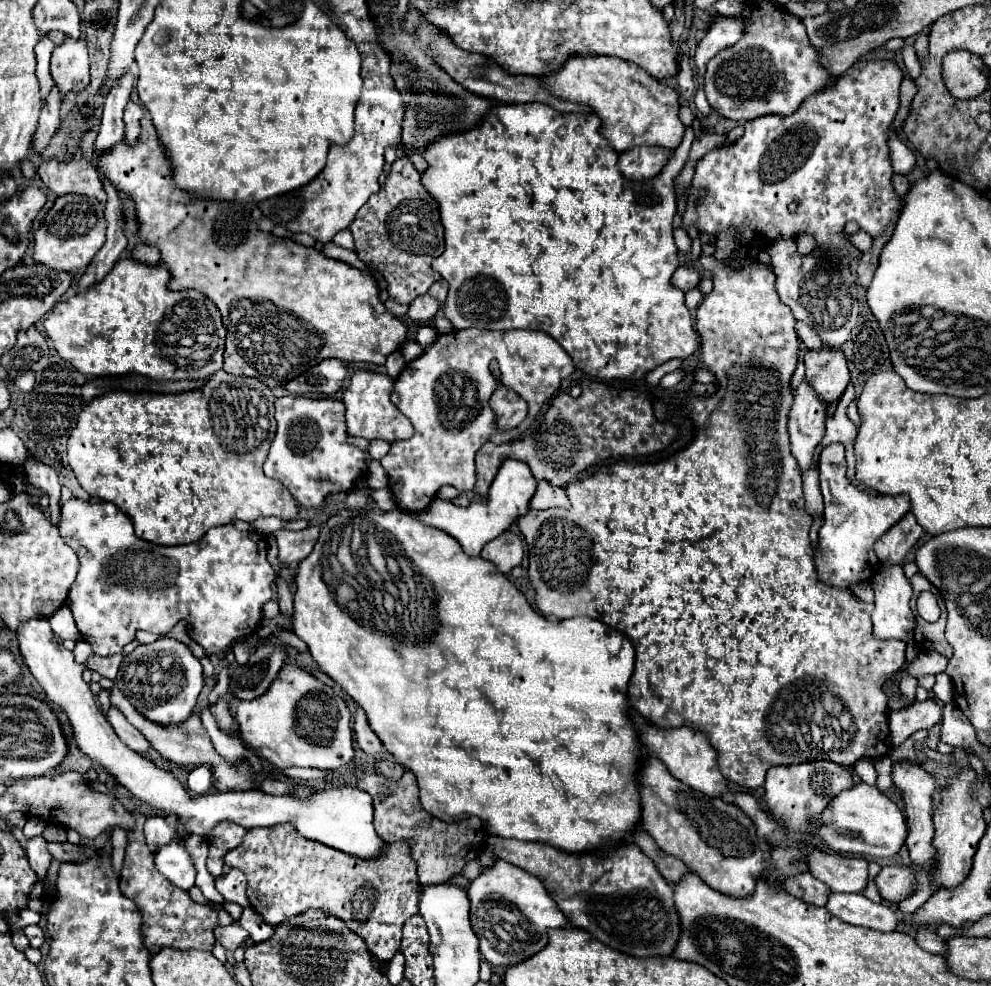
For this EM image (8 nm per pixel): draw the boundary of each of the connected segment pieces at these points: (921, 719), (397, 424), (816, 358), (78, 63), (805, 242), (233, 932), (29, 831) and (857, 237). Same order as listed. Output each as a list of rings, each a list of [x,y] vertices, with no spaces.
[[[927,699],[923,703],[915,701],[913,705],[909,705],[901,711],[891,711],[889,729],[891,729],[893,745],[899,747],[919,729],[931,729],[939,719],[941,719],[941,709],[931,699]]]
[[[357,371],[351,377],[349,387],[343,393],[343,403],[347,407],[347,431],[351,437],[365,437],[369,441],[383,439],[387,443],[393,443],[399,439],[409,439],[413,435],[409,419],[399,409],[395,409],[395,405],[389,399],[391,389],[393,389],[393,379],[389,375]]]
[[[827,345],[821,349],[809,349],[803,363],[807,369],[807,381],[823,403],[837,401],[843,395],[849,383],[849,367],[841,349],[831,349]]]
[[[65,39],[51,55],[51,77],[57,89],[65,95],[69,91],[83,91],[89,85],[89,55],[83,39]]]
[[[801,233],[800,236],[795,238],[795,242],[797,242],[797,251],[801,255],[808,255],[817,247],[814,238],[810,236],[809,233]]]
[[[233,923],[229,927],[217,927],[215,929],[215,939],[227,949],[227,951],[235,951],[237,947],[241,947],[247,941],[249,933],[239,927],[239,923]]]
[[[31,817],[23,827],[23,835],[29,839],[29,837],[35,837],[35,835],[41,835],[43,829],[45,829],[45,823],[37,817]]]
[[[859,229],[859,231],[855,231],[853,235],[845,235],[847,237],[847,241],[851,241],[859,251],[867,251],[869,247],[871,247],[871,235],[867,233],[867,231],[863,231],[863,229]]]

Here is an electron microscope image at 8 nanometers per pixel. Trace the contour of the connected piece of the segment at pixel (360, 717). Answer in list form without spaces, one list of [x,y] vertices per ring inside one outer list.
[[[357,707],[355,711],[355,723],[353,723],[353,731],[355,731],[355,739],[357,739],[357,745],[371,757],[383,757],[383,743],[379,741],[379,737],[373,733],[373,729],[369,727],[367,723],[367,717],[365,717],[365,711],[361,707]]]

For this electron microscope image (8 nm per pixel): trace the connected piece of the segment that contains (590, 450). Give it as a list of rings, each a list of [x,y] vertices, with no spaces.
[[[591,381],[591,385],[583,385],[583,393],[581,397],[571,397],[569,393],[557,393],[551,403],[549,409],[543,415],[543,421],[537,425],[537,429],[533,431],[533,435],[525,435],[525,439],[521,441],[513,441],[513,443],[505,443],[505,445],[493,445],[493,443],[485,443],[481,447],[481,451],[477,453],[477,483],[475,483],[475,491],[479,495],[487,495],[491,481],[495,479],[501,463],[509,457],[527,457],[529,459],[529,469],[533,473],[533,477],[537,481],[545,479],[551,485],[557,487],[565,487],[569,485],[577,475],[581,475],[583,471],[589,471],[595,465],[601,465],[605,459],[611,457],[645,457],[651,453],[657,453],[665,447],[669,447],[673,441],[677,439],[677,427],[671,423],[661,423],[655,419],[653,415],[653,401],[651,397],[625,389],[625,391],[615,391],[609,389],[609,385],[599,383],[599,381]]]

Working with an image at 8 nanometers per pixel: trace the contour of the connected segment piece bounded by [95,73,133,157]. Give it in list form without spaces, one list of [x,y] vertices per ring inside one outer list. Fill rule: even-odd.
[[[125,75],[115,83],[109,91],[103,105],[103,119],[99,125],[99,135],[95,139],[95,155],[99,157],[103,151],[111,151],[115,143],[123,141],[123,109],[129,101],[129,93],[133,89],[133,75]]]

